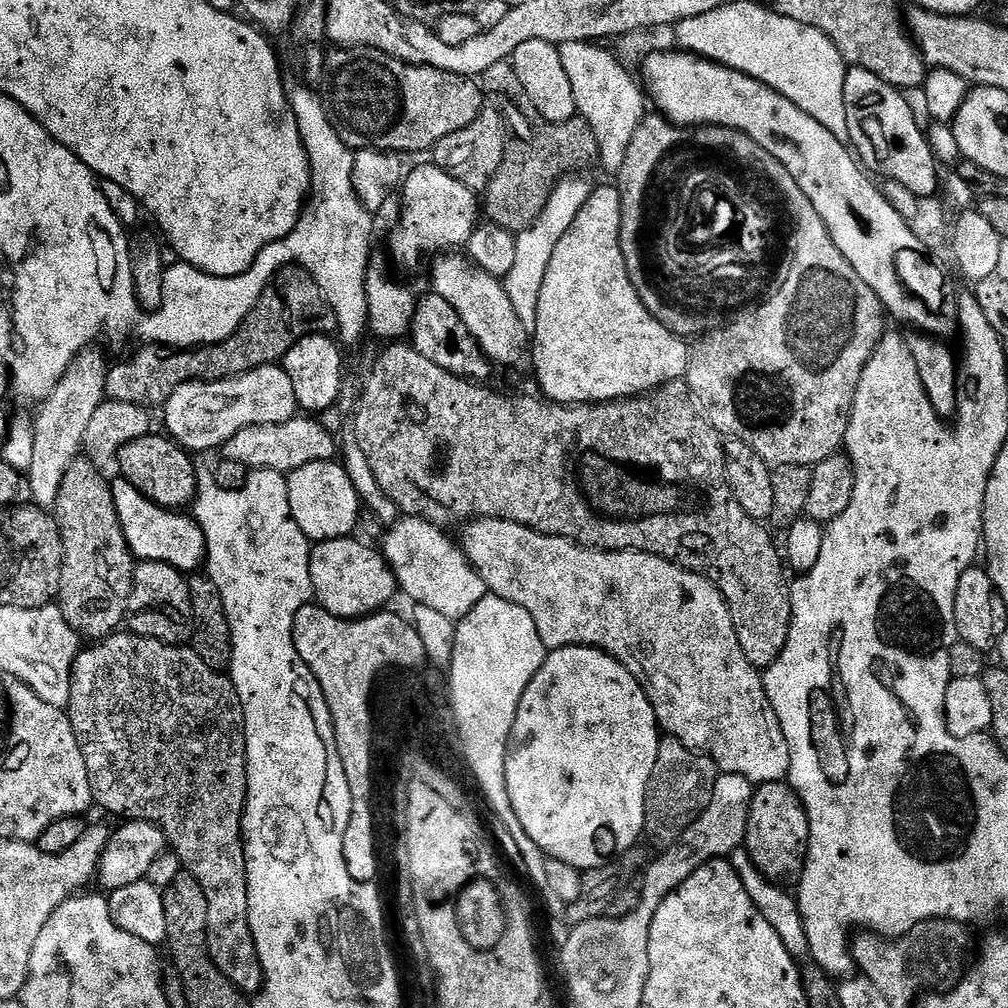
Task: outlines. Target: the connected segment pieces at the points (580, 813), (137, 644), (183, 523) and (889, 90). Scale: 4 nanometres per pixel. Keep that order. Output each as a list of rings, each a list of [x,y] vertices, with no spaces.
[[[558,648],[549,651],[544,657],[544,665],[534,674],[530,686],[522,694],[518,702],[518,710],[514,718],[512,733],[508,739],[506,754],[506,790],[510,794],[510,806],[514,806],[514,814],[518,814],[518,822],[522,822],[522,830],[534,838],[534,842],[545,854],[568,863],[570,866],[587,870],[602,867],[617,857],[637,847],[644,835],[644,807],[646,806],[646,790],[650,782],[650,774],[654,770],[654,762],[658,758],[662,733],[656,723],[654,706],[650,706],[650,698],[646,698],[644,687],[613,656],[598,648]]]
[[[127,630],[117,631],[111,636],[103,637],[93,648],[85,647],[76,656],[72,667],[70,682],[70,702],[67,714],[74,726],[82,758],[86,758],[86,774],[90,778],[90,790],[95,807],[105,808],[108,812],[124,820],[145,820],[154,822],[164,831],[171,851],[179,858],[183,871],[186,871],[202,886],[206,894],[208,907],[208,949],[214,966],[245,994],[256,994],[263,989],[264,971],[258,958],[256,943],[250,930],[248,917],[248,879],[246,878],[246,854],[244,853],[244,804],[248,801],[248,759],[246,758],[246,734],[244,733],[244,711],[238,698],[238,690],[232,684],[231,675],[212,668],[200,657],[195,647],[167,644],[154,638],[136,636]]]
[[[123,478],[113,479],[111,488],[122,534],[137,561],[162,562],[185,574],[195,573],[199,569],[196,567],[205,563],[208,547],[200,523],[195,518],[180,510],[158,506]]]
[[[849,67],[844,97],[850,144],[861,165],[873,177],[901,183],[919,198],[932,198],[942,184],[936,170],[938,161],[928,144],[925,129],[916,125],[916,116],[904,96],[907,95],[901,89],[882,82],[878,74]]]

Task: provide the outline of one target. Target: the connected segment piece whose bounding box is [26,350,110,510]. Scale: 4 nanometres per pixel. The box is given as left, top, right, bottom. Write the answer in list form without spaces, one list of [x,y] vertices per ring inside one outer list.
[[[96,350],[85,351],[69,366],[52,393],[39,405],[40,413],[34,416],[34,458],[26,465],[26,475],[30,482],[32,500],[45,510],[55,505],[66,470],[77,463],[76,455],[81,455],[86,426],[90,426],[94,410],[98,410],[98,406],[106,399],[110,360],[102,353],[92,351]]]

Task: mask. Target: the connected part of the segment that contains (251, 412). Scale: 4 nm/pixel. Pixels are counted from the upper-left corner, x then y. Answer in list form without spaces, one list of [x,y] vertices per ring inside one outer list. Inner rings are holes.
[[[279,363],[243,372],[229,380],[195,380],[178,386],[163,405],[167,435],[189,453],[223,449],[224,443],[246,426],[266,426],[292,420],[298,414],[294,383]]]

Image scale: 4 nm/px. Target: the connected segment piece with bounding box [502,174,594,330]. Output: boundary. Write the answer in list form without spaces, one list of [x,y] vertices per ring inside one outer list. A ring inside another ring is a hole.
[[[573,174],[564,177],[553,186],[552,193],[544,204],[544,209],[538,218],[526,230],[515,233],[517,250],[515,251],[514,266],[508,276],[503,277],[502,283],[506,294],[510,294],[510,302],[518,313],[522,326],[529,330],[535,329],[538,318],[538,294],[542,294],[542,281],[546,279],[546,270],[550,266],[550,258],[554,258],[554,250],[558,242],[562,242],[566,230],[570,230],[574,218],[586,206],[586,198],[590,198],[594,187],[593,181],[587,180],[587,175]]]

